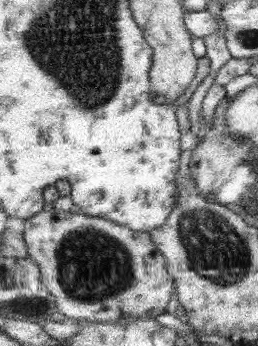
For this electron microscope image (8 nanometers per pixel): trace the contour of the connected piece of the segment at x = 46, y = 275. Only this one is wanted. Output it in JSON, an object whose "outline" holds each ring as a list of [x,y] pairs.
{"outline":[[[52,209],[43,210],[27,220],[23,234],[30,257],[40,265],[43,285],[55,296],[58,311],[66,319],[107,322],[131,316],[153,319],[167,313],[173,291],[176,291],[176,281],[170,274],[166,257],[150,233],[135,232],[117,222],[90,217],[82,211],[69,213]]]}

